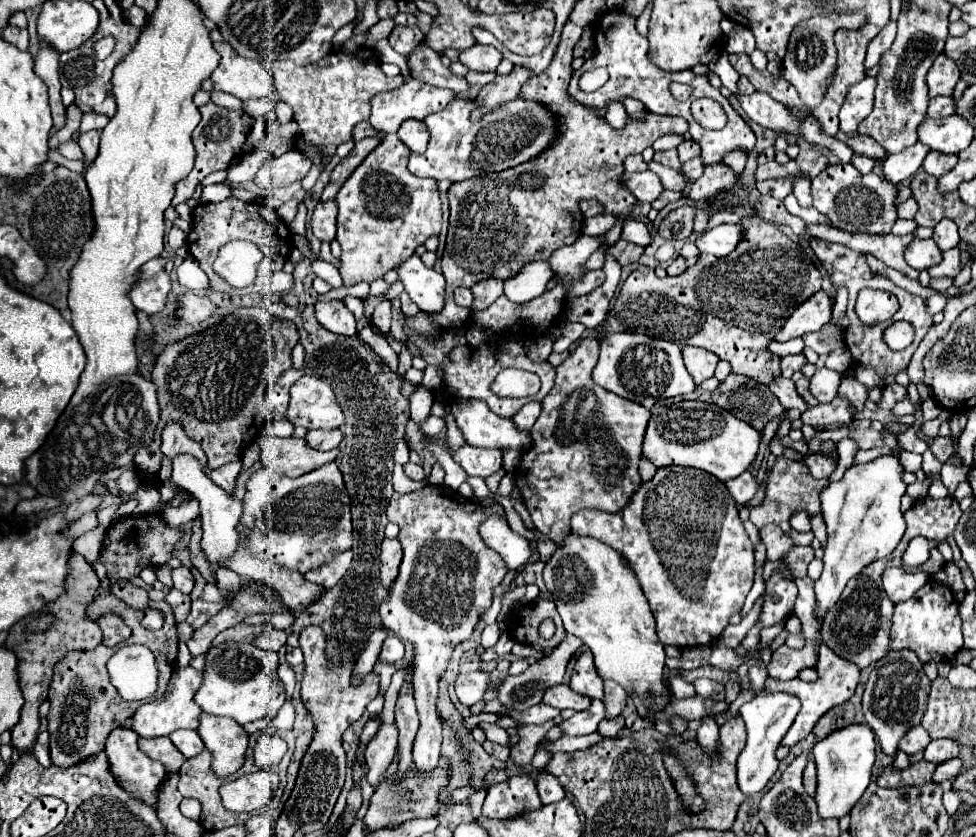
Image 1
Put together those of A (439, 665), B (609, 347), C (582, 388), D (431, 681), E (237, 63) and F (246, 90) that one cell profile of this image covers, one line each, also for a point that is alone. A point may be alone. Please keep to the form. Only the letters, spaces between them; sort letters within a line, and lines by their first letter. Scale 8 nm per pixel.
A D
B
C
E F

